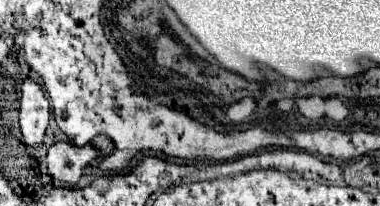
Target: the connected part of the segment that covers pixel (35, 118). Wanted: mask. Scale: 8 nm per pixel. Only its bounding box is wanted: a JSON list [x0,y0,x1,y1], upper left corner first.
[20,81,50,147]

